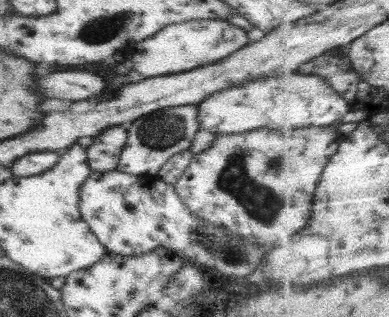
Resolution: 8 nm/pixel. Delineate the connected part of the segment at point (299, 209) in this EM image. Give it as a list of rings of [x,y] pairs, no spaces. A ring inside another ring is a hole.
[[[338,124],[330,125],[327,127],[306,127],[299,129],[286,129],[280,130],[272,129],[268,127],[262,127],[246,132],[236,134],[219,134],[215,135],[212,146],[208,146],[202,152],[191,155],[188,167],[184,169],[184,172],[180,175],[180,179],[173,185],[173,189],[178,196],[186,203],[186,207],[196,213],[198,217],[202,217],[204,221],[208,223],[214,223],[218,227],[228,229],[228,233],[238,233],[238,235],[254,241],[256,244],[274,244],[283,242],[286,238],[298,238],[299,232],[302,232],[311,222],[313,216],[312,208],[314,208],[314,196],[316,196],[316,190],[318,190],[321,181],[323,180],[324,171],[328,164],[331,163],[332,158],[338,154],[340,150],[340,144],[343,143],[343,136],[338,129]]]

